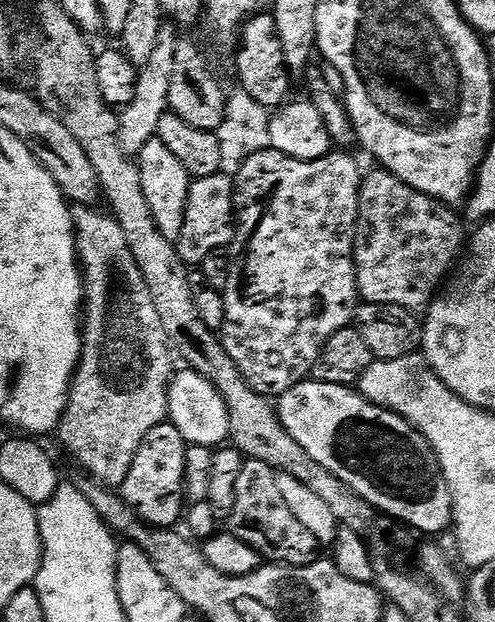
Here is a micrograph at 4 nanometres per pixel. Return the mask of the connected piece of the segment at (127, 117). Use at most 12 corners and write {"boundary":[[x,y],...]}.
{"boundary":[[161,27],[119,111],[118,148],[135,159],[168,110],[178,35]]}

